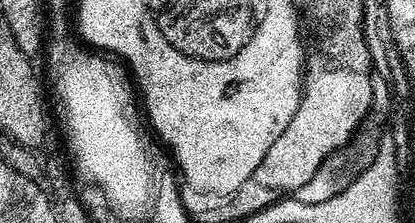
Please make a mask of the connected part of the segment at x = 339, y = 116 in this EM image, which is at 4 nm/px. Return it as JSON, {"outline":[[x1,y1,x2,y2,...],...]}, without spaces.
{"outline":[[320,68,313,72,314,85,318,85,318,89,314,89,314,101,310,101,314,109,302,109,306,121,298,121,298,117,292,115,292,123,288,123,284,135,268,147,268,155,264,155,260,167,256,167,262,185,278,185,278,189,294,189,294,185,302,185,319,162,346,145,371,108,372,87,365,72,334,72]]}

